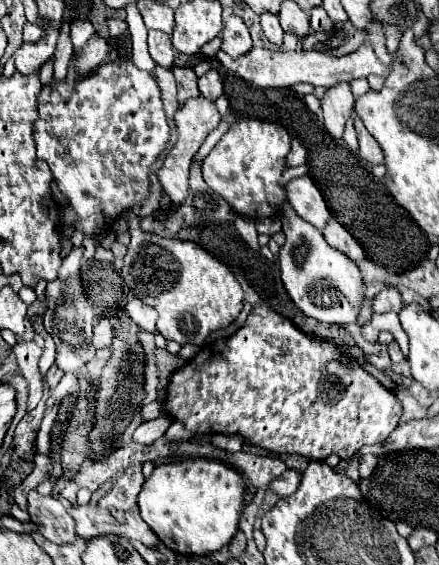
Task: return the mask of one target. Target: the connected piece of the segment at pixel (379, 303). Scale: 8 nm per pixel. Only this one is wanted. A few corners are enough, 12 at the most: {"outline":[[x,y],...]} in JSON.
{"outline":[[396,287],[384,289],[374,299],[374,313],[400,313],[404,307]]}

